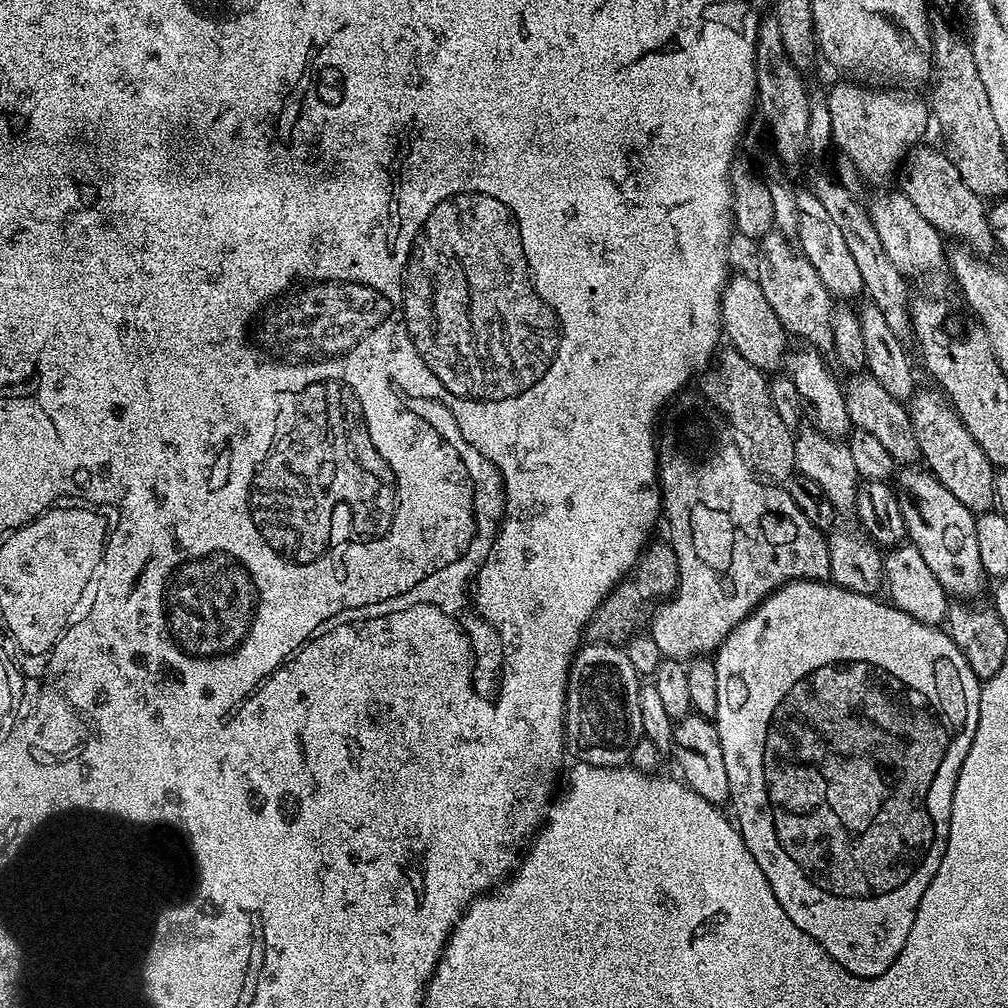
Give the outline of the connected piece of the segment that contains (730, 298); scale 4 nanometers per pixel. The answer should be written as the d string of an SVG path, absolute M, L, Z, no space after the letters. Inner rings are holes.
M733 275L724 285L720 294L720 321L727 343L734 350L738 350L738 354L742 354L746 362L758 366L765 374L775 373L775 368L785 363L786 353L789 351L789 333L784 331L782 322L778 314L774 314L770 302L766 302L762 286L758 286L758 282L751 275Z

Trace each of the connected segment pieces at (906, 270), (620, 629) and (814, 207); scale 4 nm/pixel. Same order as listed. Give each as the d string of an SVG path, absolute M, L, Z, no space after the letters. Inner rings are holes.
M903 191L876 192L867 201L866 209L878 230L878 239L882 242L882 250L890 257L890 262L898 266L905 278L924 276L927 272L936 272L946 264L945 237L937 228L930 226L922 214L918 214L914 202L904 196Z
M649 543L641 552L635 568L616 585L611 594L601 602L598 610L594 610L592 621L586 629L586 636L592 642L604 642L611 637L613 641L620 642L625 639L624 628L629 630L637 629L638 624L646 618L651 617L654 611L654 604L651 604L652 596L667 598L675 593L680 585L680 575L678 574L678 558L674 554L671 543L664 544ZM620 596L640 596L640 600L624 600L620 604Z
M807 190L797 191L798 198L798 230L795 239L798 241L798 247L805 256L808 257L810 266L818 270L818 278L826 286L826 290L832 293L833 297L842 299L841 301L851 301L851 296L861 295L864 292L864 283L862 274L858 274L858 265L854 263L854 254L850 254L849 247L842 239L842 230L838 230L838 222L830 219L830 214L818 202L815 191Z

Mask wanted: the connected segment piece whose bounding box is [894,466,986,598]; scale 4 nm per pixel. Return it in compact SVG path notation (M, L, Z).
M916 466L901 467L894 476L894 489L897 501L901 506L902 518L905 519L907 539L916 547L918 554L922 554L922 558L926 558L926 566L930 566L934 578L938 578L938 582L942 582L942 586L949 597L979 597L976 595L983 590L986 577L982 558L978 558L978 537L974 530L976 516L965 505L958 502L954 495L950 494L950 490L927 467L912 467Z

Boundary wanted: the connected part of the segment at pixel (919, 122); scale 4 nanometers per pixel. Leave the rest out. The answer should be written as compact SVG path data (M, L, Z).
M852 82L856 84L836 84L833 88L829 87L827 89L827 96L829 100L829 112L830 112L830 121L833 126L833 136L832 143L835 145L837 149L845 151L850 154L851 161L857 166L857 169L861 172L865 181L872 182L872 180L884 180L887 176L897 175L898 169L903 165L907 155L912 151L913 147L919 145L921 143L920 135L924 132L924 119L927 121L930 116L930 108L927 103L924 104L919 100L918 97L915 96L912 92L904 92L908 90L893 90L888 86L880 86L884 88L863 88L863 83L860 82Z

